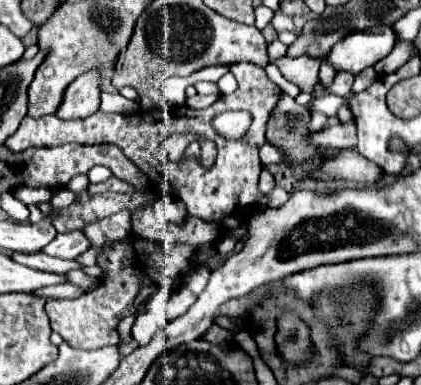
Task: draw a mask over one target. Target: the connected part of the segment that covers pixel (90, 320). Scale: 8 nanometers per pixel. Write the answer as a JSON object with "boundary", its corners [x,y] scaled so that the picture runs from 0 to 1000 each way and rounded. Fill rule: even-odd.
{"boundary":[[[309,610],[276,626],[266,642],[247,642],[233,662],[233,694],[242,699],[238,740],[219,756],[195,761],[181,777],[114,777],[109,818],[119,829],[124,860],[152,875],[152,886],[176,906],[238,906],[257,896],[280,896],[285,875],[276,844],[290,823],[318,818],[328,797],[352,777],[361,751],[371,751],[366,714],[380,709],[380,673],[371,673],[375,631],[342,621],[333,610]]]}

